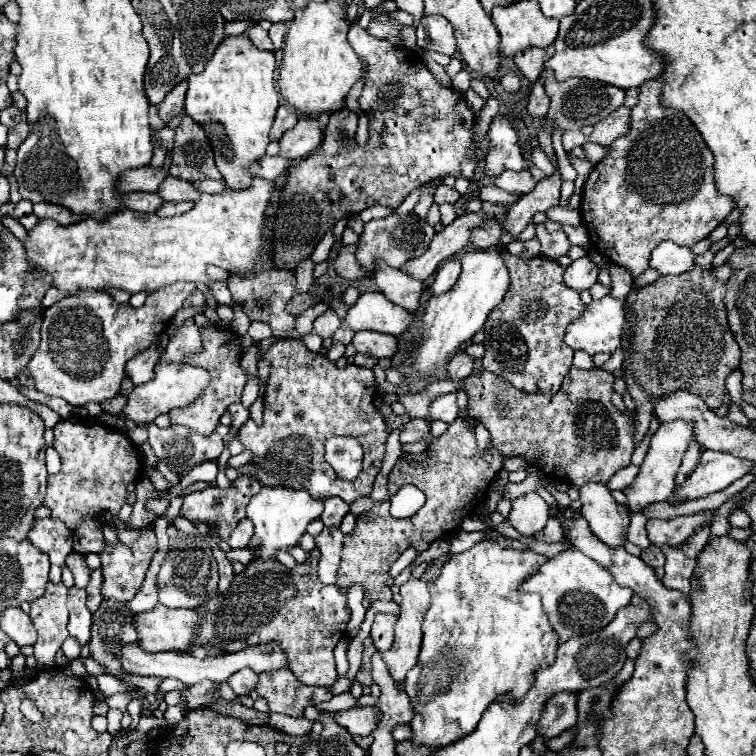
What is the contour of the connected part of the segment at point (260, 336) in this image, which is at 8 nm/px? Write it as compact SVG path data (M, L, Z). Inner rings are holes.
M250 322L250 328L248 328L248 334L252 336L252 340L260 342L260 340L266 340L272 336L272 330L268 324L264 322Z

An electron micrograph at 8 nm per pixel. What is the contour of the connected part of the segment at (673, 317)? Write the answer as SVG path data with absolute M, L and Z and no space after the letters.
M692 268L680 276L662 276L656 282L640 288L640 292L636 294L636 322L630 348L630 370L650 402L652 398L662 398L672 390L690 390L692 394L704 398L710 410L722 406L724 380L740 364L740 348L726 320L724 290L726 286L712 276L712 270Z

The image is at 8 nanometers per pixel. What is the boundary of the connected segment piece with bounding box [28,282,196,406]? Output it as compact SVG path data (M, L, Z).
M176 282L164 290L156 290L140 308L118 304L102 290L80 290L74 296L62 298L42 314L42 342L28 364L36 388L48 396L64 398L72 406L118 396L126 362L146 350L164 332L164 326L194 290L192 282Z

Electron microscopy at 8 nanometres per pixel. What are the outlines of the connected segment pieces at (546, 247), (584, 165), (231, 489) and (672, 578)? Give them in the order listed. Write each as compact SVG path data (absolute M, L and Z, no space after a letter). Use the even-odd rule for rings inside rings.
M536 224L536 236L542 244L542 254L552 258L552 260L558 260L560 256L566 256L568 250L570 250L570 240L566 238L566 234L562 230L548 232L544 224Z
M566 152L568 154L568 160L570 160L570 164L577 171L579 175L583 175L588 177L593 170L593 165L588 161L582 160L574 156L572 152Z
M238 476L228 488L220 488L220 486L210 486L198 492L192 492L188 496L184 496L184 506L182 506L182 516L186 516L188 520L202 520L202 522L214 522L222 540L228 540L232 534L232 528L238 526L238 522L246 516L246 504L250 502L250 498L254 494L260 492L260 482L252 476Z
M664 546L662 548L666 554L666 574L662 578L664 586L668 586L670 590L678 590L682 592L686 598L690 594L690 578L692 578L692 570L696 566L696 560L686 558L678 548L672 546Z

